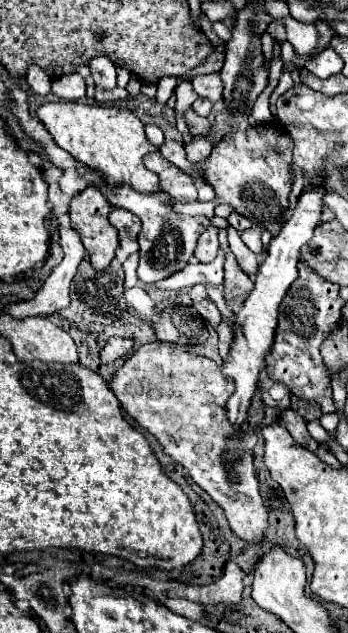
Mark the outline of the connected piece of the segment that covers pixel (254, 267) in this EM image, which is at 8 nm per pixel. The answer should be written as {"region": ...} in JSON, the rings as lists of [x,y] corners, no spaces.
{"region":[[[228,227],[228,243],[230,243],[230,251],[234,253],[240,269],[246,273],[246,275],[256,275],[258,273],[258,259],[256,255],[242,243],[240,239],[240,233],[234,229],[234,227]]]}

